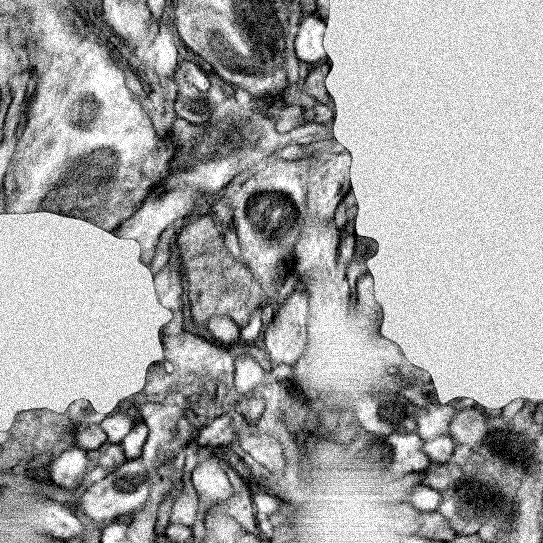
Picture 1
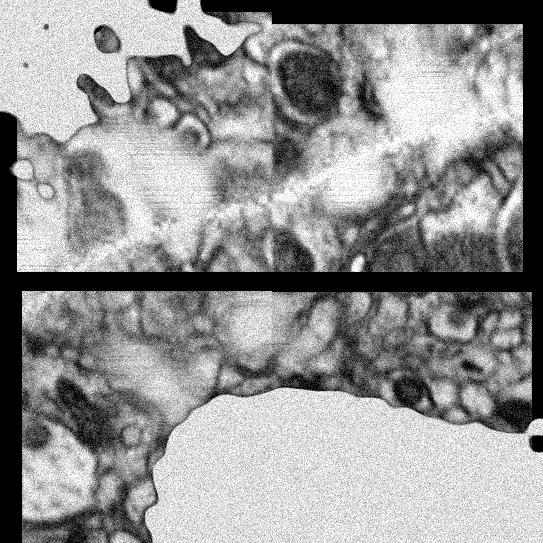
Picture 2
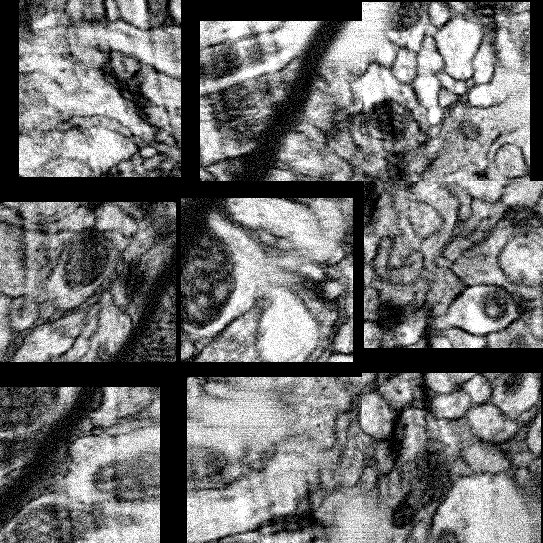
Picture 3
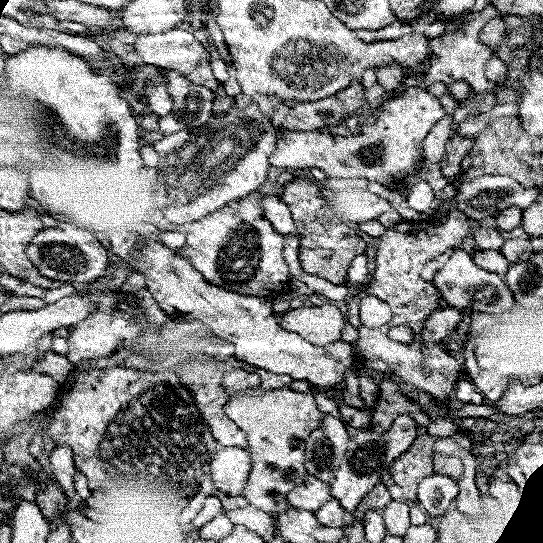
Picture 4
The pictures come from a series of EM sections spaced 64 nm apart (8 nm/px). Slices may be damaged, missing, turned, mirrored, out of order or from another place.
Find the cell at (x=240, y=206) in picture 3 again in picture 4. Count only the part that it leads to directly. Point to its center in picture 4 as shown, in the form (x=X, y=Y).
(x=322, y=325)

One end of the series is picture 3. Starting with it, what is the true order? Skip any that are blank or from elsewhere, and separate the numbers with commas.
3, 2, 1, 4

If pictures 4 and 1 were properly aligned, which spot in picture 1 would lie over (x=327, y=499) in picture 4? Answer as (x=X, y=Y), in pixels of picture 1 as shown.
(x=431, y=439)

